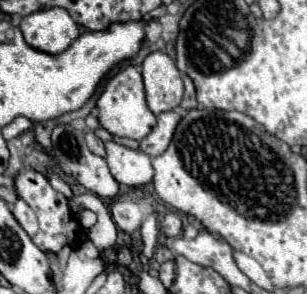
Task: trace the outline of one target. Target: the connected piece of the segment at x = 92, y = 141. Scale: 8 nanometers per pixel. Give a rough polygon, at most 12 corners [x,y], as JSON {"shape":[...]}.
{"shape":[[86,131],[86,143],[94,155],[106,157],[104,143]]}

